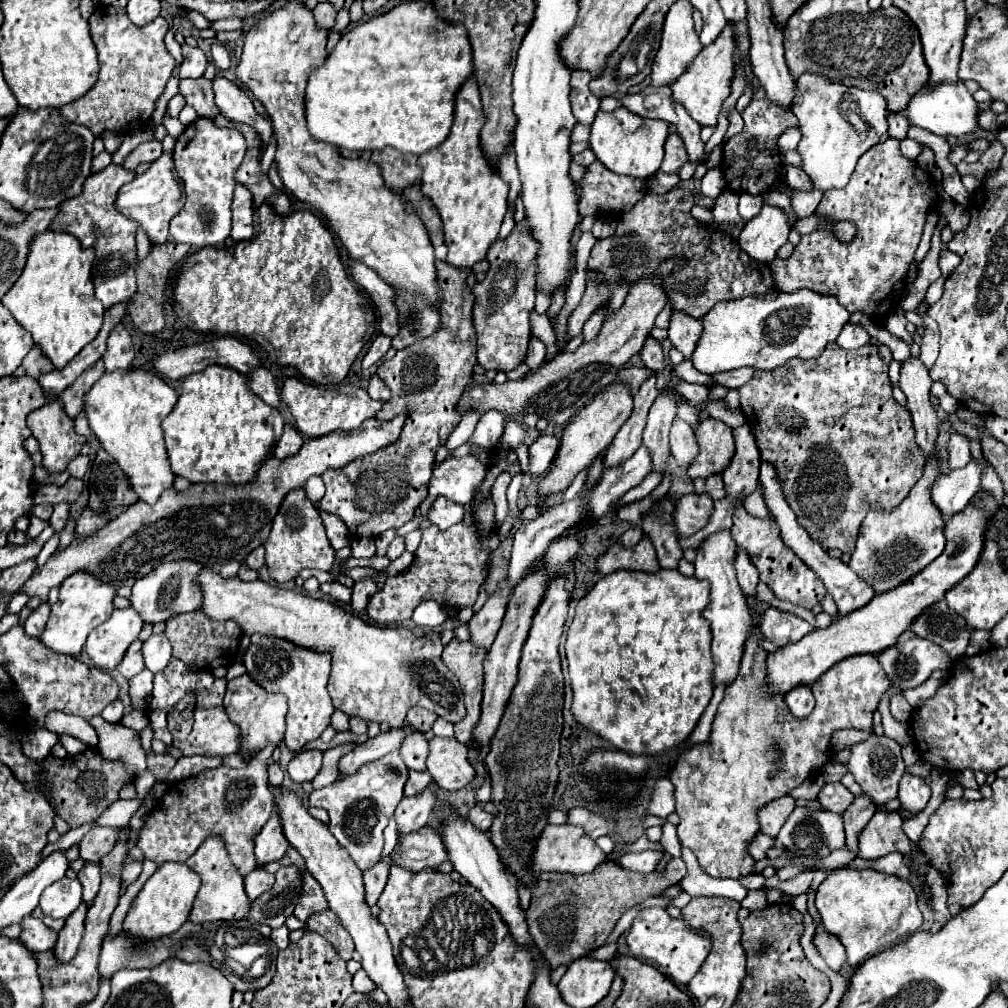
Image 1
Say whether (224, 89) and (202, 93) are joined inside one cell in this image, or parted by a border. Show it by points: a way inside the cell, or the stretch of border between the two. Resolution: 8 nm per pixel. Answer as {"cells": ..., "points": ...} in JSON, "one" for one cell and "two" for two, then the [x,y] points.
{"cells":"two","points":[[212,81],[215,104],[219,107],[220,113]]}

